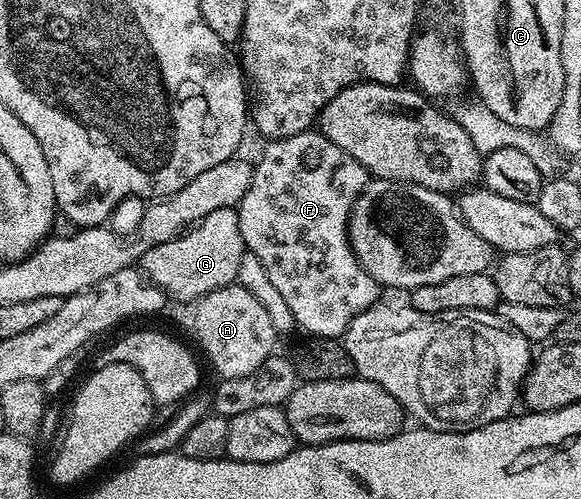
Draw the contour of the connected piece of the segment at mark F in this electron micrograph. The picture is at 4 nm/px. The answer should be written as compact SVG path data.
M317 129L296 133L292 137L276 139L267 142L265 146L266 148L263 149L258 163L253 164L252 185L248 189L248 193L244 193L241 203L236 208L240 217L242 246L249 254L260 260L260 265L264 265L269 280L272 281L277 292L284 297L285 304L291 309L292 317L295 318L297 326L299 328L303 327L307 331L305 333L307 336L337 340L339 337L345 336L348 325L356 316L379 302L378 291L380 292L380 284L362 268L360 261L354 256L354 250L350 248L350 210L354 208L354 202L357 201L358 194L366 187L368 173L364 169L364 165L360 165L360 161L356 161L356 157L344 153L344 149L340 149L340 145L332 145L332 141L328 141L328 137L324 137L321 131Z

